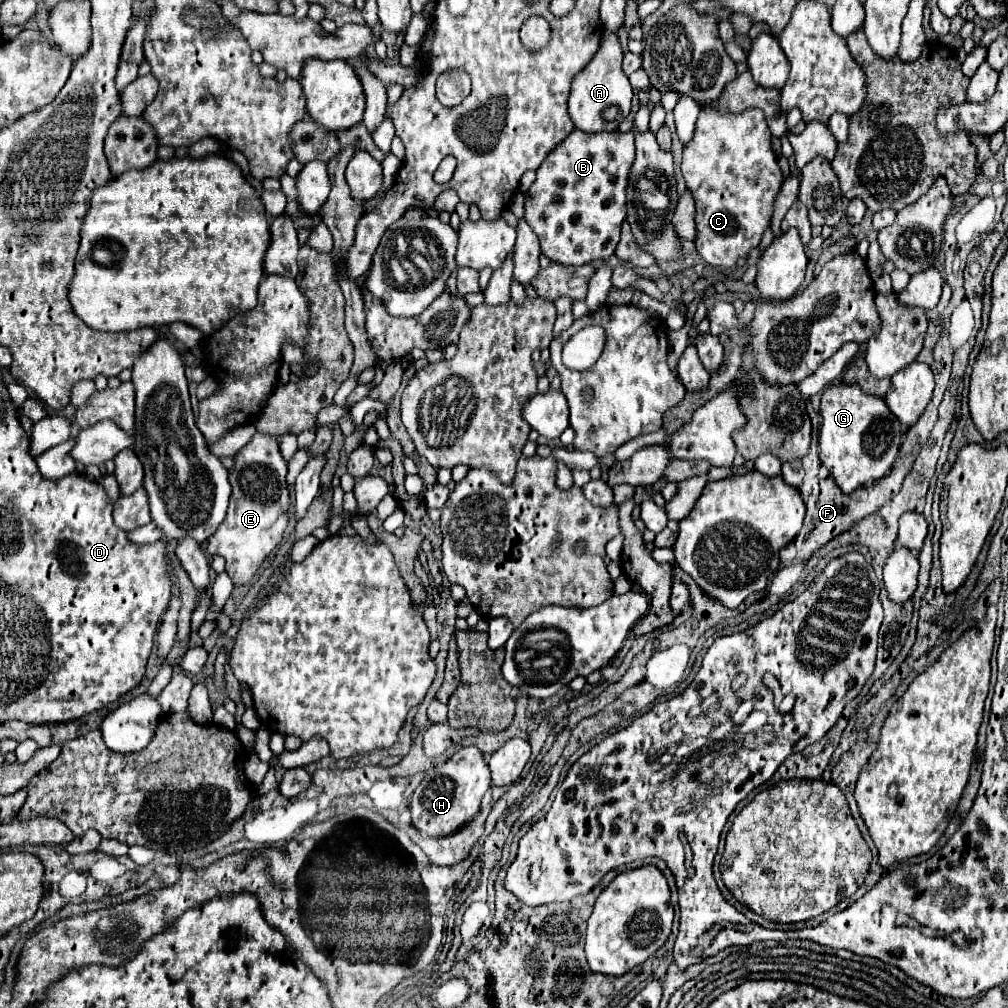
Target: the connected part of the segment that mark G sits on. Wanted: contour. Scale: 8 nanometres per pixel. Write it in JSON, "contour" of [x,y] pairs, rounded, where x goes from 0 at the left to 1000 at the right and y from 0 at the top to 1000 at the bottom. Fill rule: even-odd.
{"contour":[[[827,381],[815,391],[813,413],[813,456],[823,466],[835,488],[847,488],[851,482],[861,482],[863,478],[869,478],[869,474],[881,470],[895,440],[895,421],[883,411],[883,405],[875,395],[855,389],[851,381]]]}

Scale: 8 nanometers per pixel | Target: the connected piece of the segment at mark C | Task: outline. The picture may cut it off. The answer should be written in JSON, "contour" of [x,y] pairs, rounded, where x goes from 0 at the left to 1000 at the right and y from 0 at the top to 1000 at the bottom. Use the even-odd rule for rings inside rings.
{"contour":[[[696,107],[688,135],[679,145],[677,173],[690,202],[692,252],[706,264],[726,266],[732,256],[740,256],[744,246],[754,242],[778,181],[758,111],[744,107],[734,113],[714,113]]]}

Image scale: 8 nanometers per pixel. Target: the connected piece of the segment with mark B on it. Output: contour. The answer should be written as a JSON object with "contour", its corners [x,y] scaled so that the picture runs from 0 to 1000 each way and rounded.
{"contour":[[[569,129],[542,155],[524,188],[520,212],[542,256],[560,264],[577,264],[609,252],[621,216],[621,183],[627,161],[629,135],[625,131],[581,133]]]}

